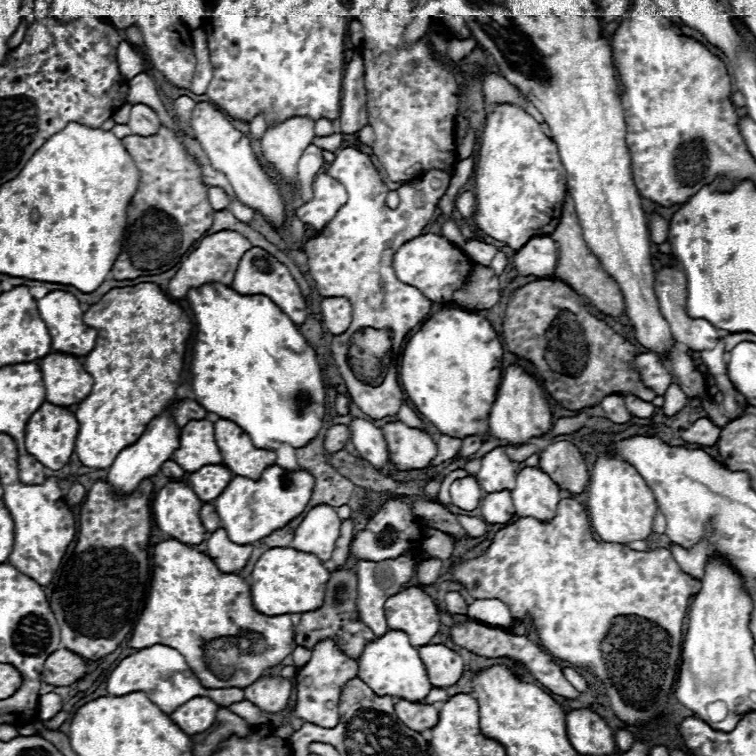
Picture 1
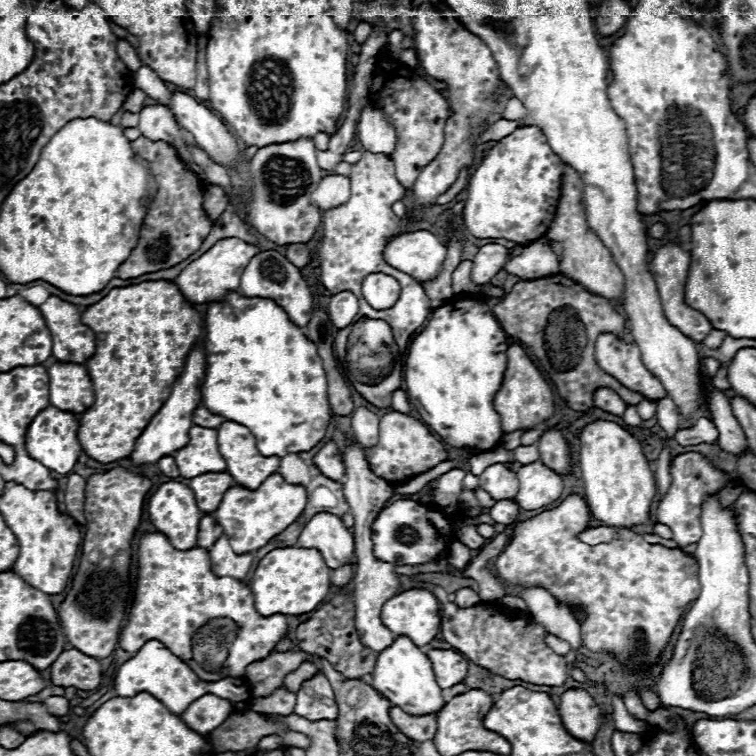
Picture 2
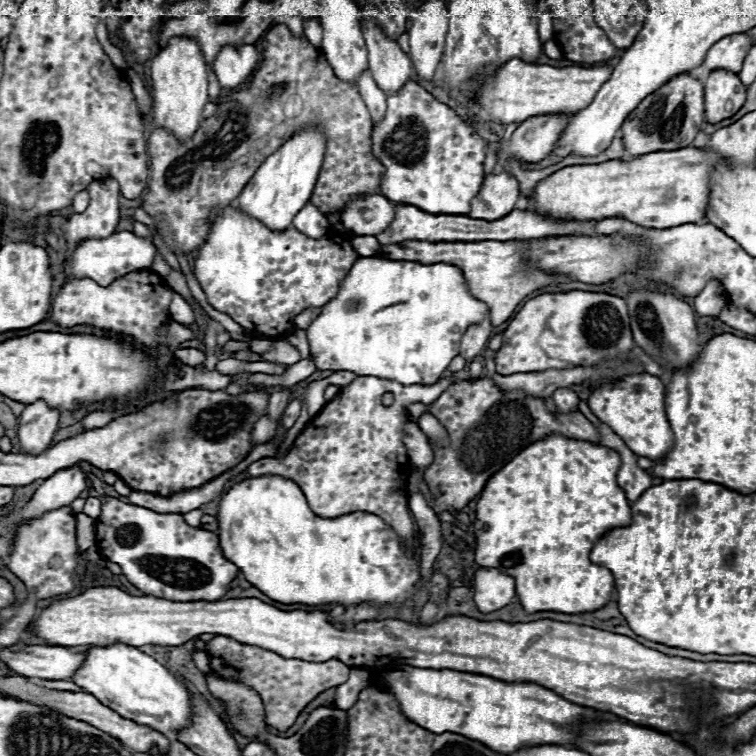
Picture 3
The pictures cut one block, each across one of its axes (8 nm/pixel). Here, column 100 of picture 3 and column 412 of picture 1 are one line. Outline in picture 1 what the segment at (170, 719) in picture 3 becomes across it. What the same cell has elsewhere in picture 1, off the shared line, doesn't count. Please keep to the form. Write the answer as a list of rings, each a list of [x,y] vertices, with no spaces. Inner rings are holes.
[[[388,630],[384,636],[374,638],[370,644],[366,644],[362,658],[358,660],[358,668],[358,678],[362,678],[378,696],[388,694],[408,702],[424,702],[432,690],[426,666],[402,630]]]

